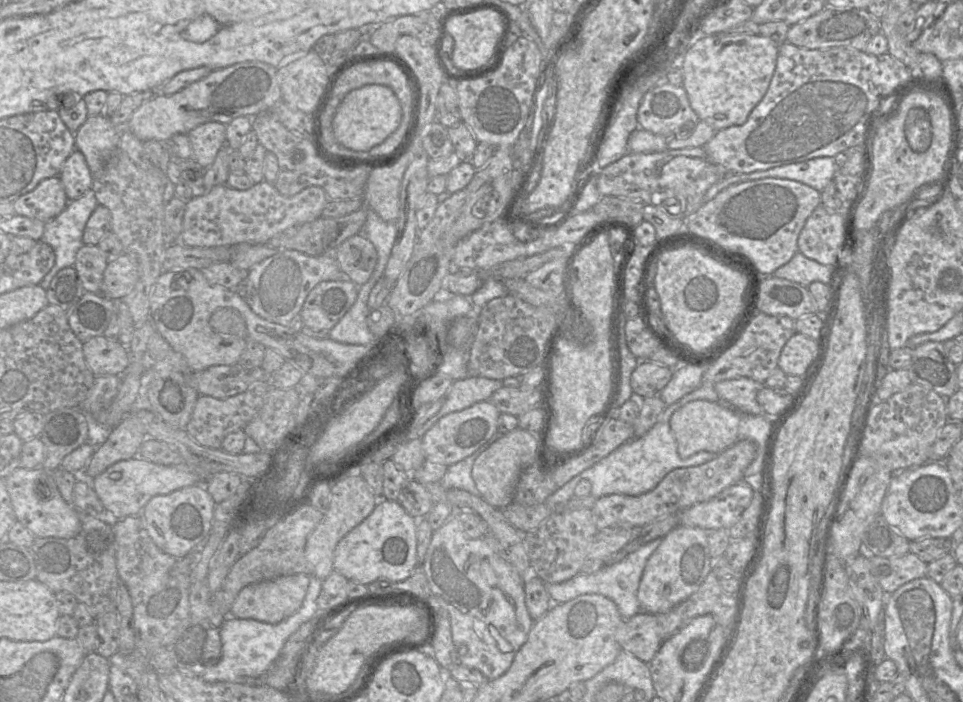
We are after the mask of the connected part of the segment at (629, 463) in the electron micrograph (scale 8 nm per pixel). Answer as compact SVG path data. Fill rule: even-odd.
M701 383L699 387L684 395L678 401L665 406L652 428L641 437L634 437L621 444L618 448L595 463L590 468L574 476L562 487L549 495L544 503L547 505L563 504L574 496L574 489L581 479L587 479L591 483L591 492L595 498L600 498L609 494L623 494L637 496L652 490L663 477L676 468L698 466L716 457L713 452L700 451L686 459L682 459L676 449L676 440L669 426L671 415L685 405L694 400L707 400L718 405L734 409L727 401L721 400L714 391L715 383Z

